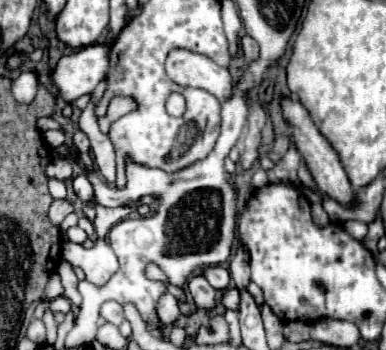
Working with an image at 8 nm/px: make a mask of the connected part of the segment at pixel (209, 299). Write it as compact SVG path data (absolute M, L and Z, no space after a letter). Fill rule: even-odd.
M194 275L188 279L188 291L198 307L212 307L214 305L214 289L202 275Z

